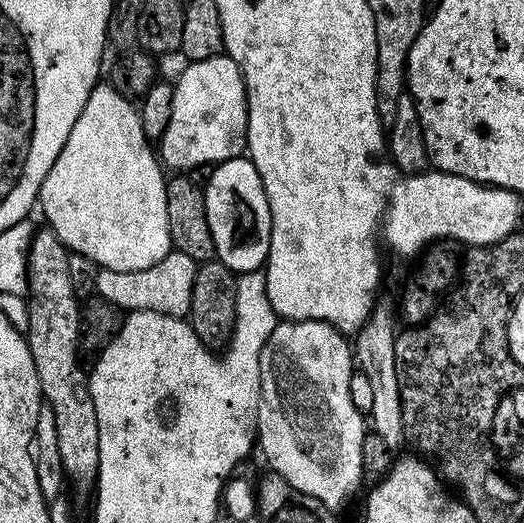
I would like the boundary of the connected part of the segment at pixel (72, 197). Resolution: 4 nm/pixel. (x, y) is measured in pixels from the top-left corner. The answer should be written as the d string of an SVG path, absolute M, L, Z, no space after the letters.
M98 82L83 105L83 113L71 125L71 133L55 165L51 165L51 173L47 173L39 196L39 207L45 210L44 222L65 248L91 257L98 268L120 271L147 269L163 261L173 246L167 225L167 175L154 148L153 151L149 148L152 146L145 138L145 124L138 108L136 111L129 103L132 102L112 82Z

